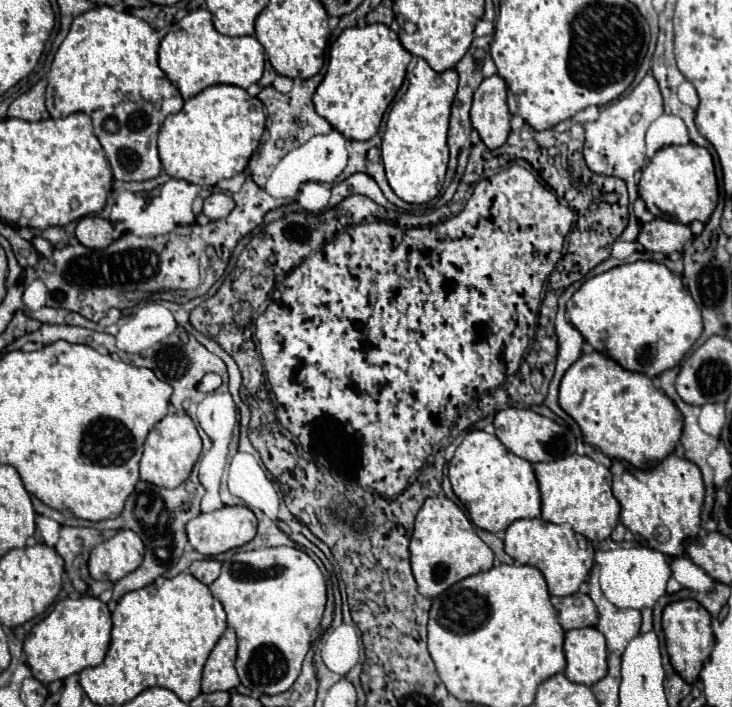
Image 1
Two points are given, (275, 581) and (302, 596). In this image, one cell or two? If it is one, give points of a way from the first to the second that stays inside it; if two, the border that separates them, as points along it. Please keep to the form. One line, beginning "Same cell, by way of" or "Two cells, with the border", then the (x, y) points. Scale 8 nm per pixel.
Same cell, by way of (285, 595)

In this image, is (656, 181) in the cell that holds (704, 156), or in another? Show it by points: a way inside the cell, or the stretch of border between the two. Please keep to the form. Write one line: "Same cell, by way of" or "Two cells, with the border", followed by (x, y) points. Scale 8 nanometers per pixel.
Same cell, by way of (681, 172), (656, 178)

